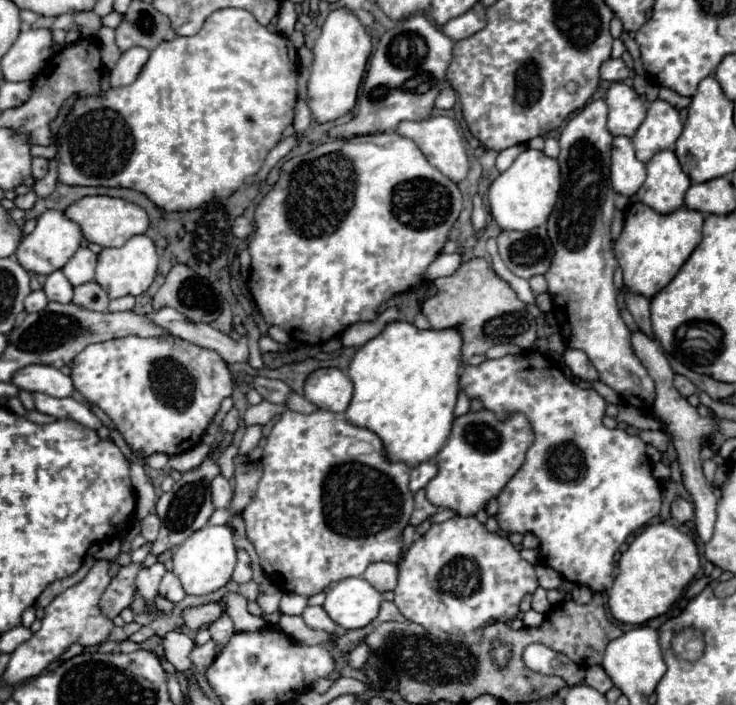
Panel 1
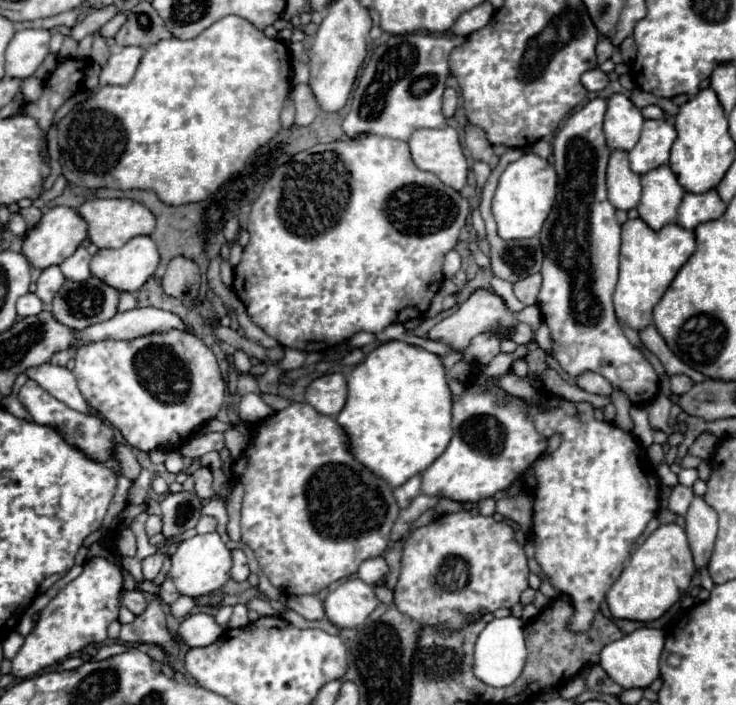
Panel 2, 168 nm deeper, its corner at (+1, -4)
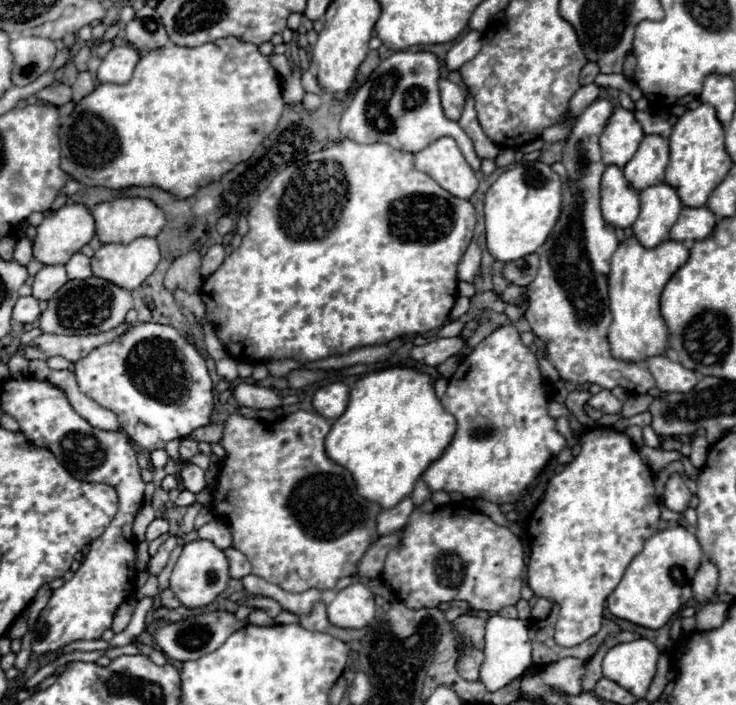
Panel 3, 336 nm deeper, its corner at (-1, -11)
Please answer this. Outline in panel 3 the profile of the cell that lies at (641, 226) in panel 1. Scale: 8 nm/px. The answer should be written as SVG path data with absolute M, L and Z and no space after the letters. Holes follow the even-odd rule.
M633 236L627 238L623 244L619 244L617 252L611 258L611 272L609 272L609 308L613 314L613 322L609 326L609 344L611 344L611 354L617 360L623 362L643 362L647 356L659 356L665 354L669 346L669 332L667 324L659 312L659 298L669 282L669 278L677 272L679 266L687 262L689 250L685 244L675 242L675 240L665 240L655 248L643 248Z

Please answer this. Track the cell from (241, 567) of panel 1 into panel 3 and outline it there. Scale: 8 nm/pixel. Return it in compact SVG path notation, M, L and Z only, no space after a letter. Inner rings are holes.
M227 548L225 556L229 560L229 572L231 572L233 578L243 578L243 576L251 574L251 564L249 564L247 556L243 556L239 550Z

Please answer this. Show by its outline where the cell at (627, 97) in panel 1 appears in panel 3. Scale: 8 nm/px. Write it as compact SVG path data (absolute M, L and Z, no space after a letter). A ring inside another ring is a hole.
M617 108L599 138L603 162L607 166L615 164L623 168L627 160L631 160L631 156L637 152L643 136L645 134L639 122L635 120L633 112Z

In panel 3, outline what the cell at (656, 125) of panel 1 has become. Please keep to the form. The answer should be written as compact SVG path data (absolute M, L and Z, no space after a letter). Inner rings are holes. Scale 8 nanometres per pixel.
M645 136L635 152L635 156L623 168L627 182L637 190L661 184L665 176L665 166L669 162L669 144L661 136Z

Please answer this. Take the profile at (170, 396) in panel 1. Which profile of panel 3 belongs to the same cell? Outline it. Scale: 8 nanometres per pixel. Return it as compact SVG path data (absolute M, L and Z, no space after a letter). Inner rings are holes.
M157 322L133 324L127 332L123 332L123 336L119 336L119 340L101 344L83 360L79 360L75 364L75 376L79 388L87 396L117 414L121 430L125 428L127 436L143 450L165 448L167 442L189 436L193 430L209 424L213 412L213 384L207 372L207 364L195 346L191 346L173 326Z

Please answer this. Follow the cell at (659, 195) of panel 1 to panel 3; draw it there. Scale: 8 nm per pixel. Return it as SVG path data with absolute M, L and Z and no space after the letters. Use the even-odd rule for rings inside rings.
M657 184L657 186L645 188L643 192L639 192L639 198L641 198L641 214L639 214L637 222L633 224L633 236L645 248L655 248L657 244L661 244L663 240L669 238L669 230L675 224L683 204L681 204L679 196L675 194L675 190L669 184Z

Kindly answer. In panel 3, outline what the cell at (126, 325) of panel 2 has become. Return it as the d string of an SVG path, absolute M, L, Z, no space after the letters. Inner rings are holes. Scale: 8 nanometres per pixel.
M121 324L119 328L111 332L103 332L97 336L51 336L51 334L41 334L35 338L35 344L25 346L25 358L41 358L47 360L51 356L63 356L69 362L77 362L83 356L87 356L93 348L113 340L115 336L123 334L129 328L129 324Z

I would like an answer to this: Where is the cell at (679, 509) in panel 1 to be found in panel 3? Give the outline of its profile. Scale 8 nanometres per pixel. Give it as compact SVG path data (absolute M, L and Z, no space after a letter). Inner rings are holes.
M671 474L669 476L669 480L665 484L663 500L665 500L665 506L673 512L683 512L689 506L691 492L689 492L687 484L683 482L683 474Z

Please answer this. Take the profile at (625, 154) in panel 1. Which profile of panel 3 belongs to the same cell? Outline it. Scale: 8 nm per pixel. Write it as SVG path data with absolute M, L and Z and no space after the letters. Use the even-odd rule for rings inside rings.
M607 166L601 178L601 212L613 228L629 228L639 216L639 192L627 184L623 170Z

